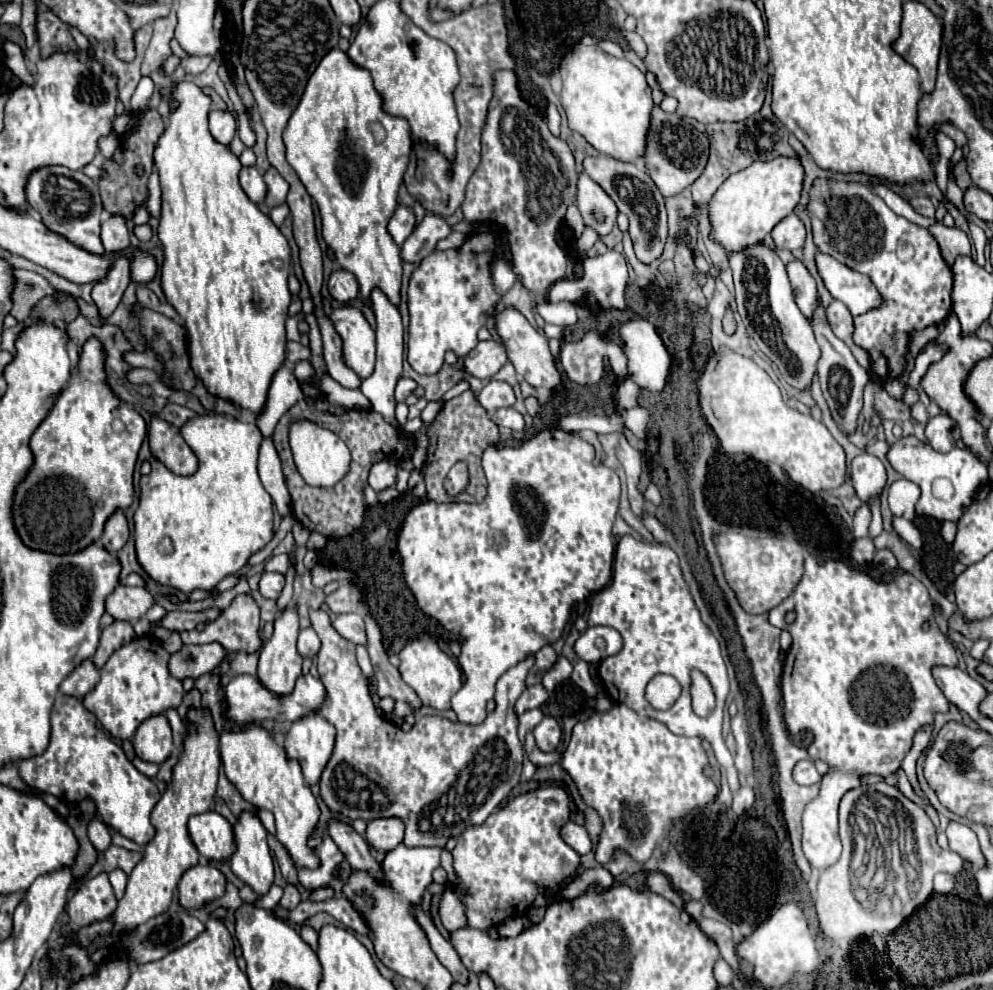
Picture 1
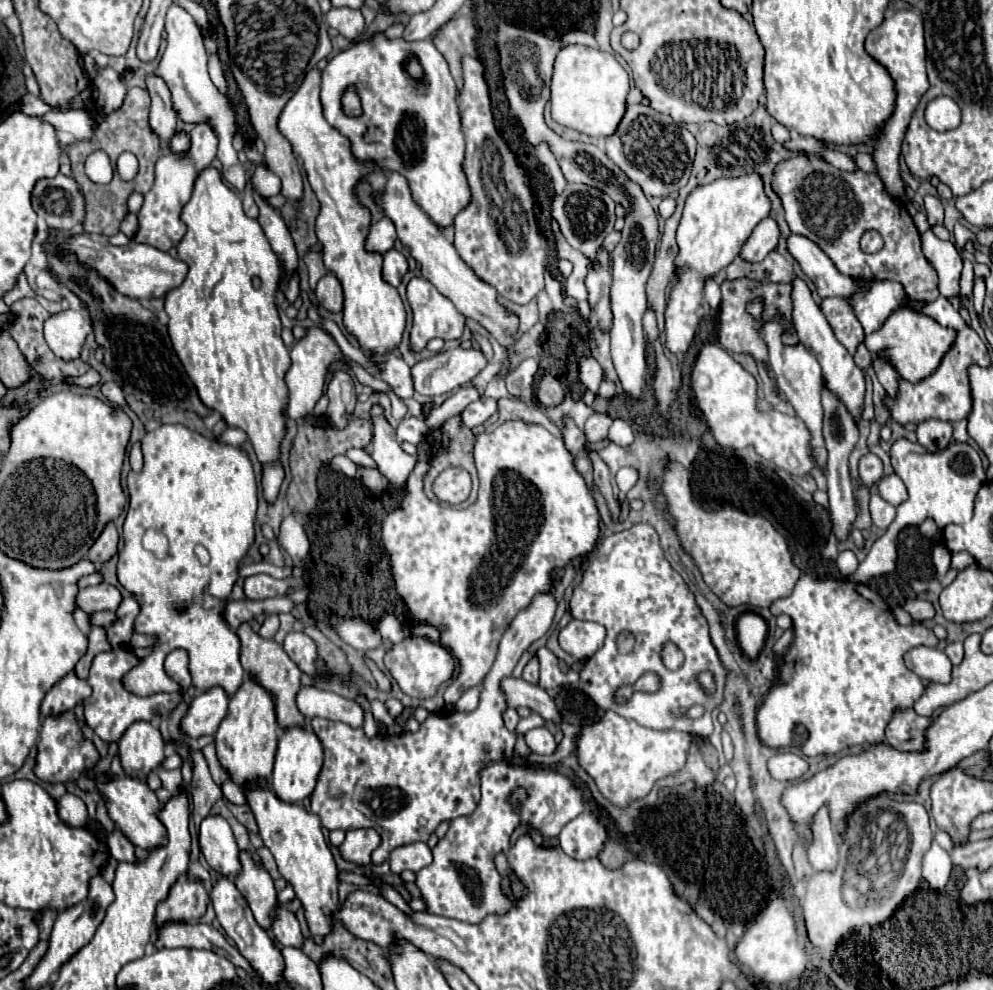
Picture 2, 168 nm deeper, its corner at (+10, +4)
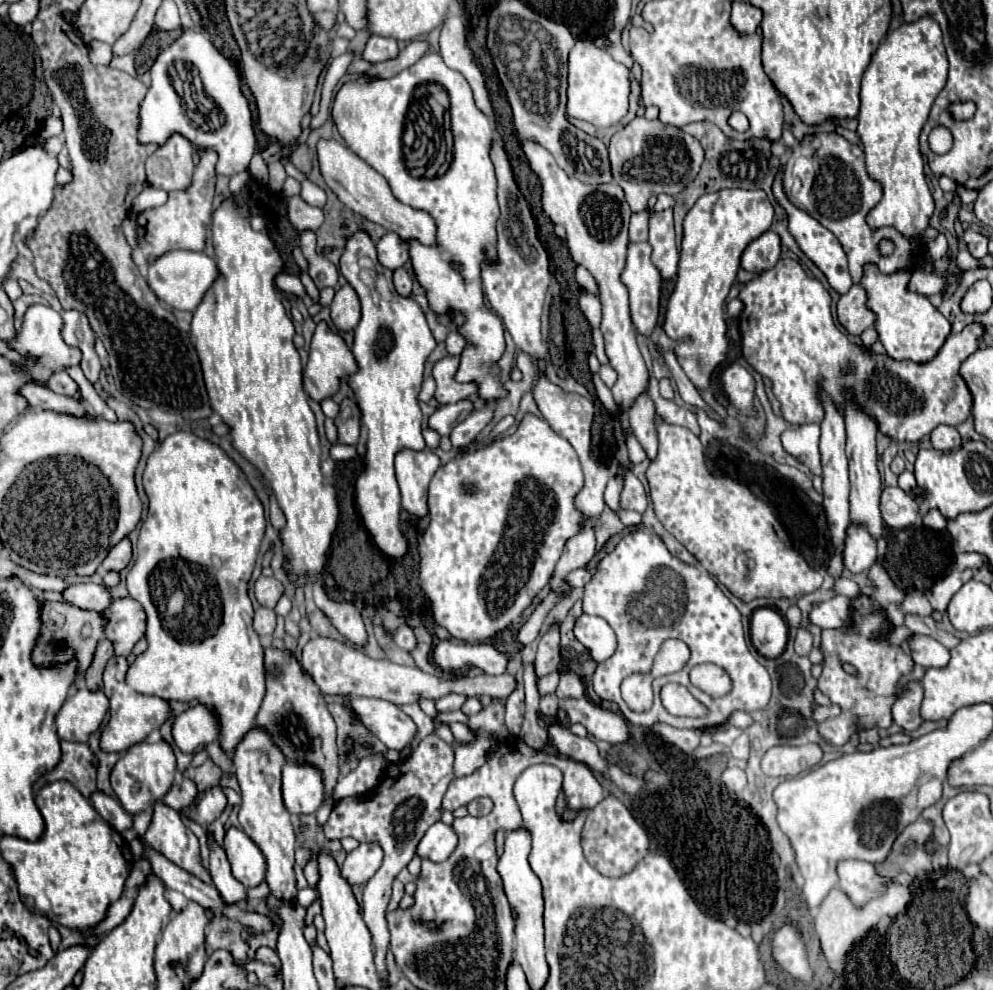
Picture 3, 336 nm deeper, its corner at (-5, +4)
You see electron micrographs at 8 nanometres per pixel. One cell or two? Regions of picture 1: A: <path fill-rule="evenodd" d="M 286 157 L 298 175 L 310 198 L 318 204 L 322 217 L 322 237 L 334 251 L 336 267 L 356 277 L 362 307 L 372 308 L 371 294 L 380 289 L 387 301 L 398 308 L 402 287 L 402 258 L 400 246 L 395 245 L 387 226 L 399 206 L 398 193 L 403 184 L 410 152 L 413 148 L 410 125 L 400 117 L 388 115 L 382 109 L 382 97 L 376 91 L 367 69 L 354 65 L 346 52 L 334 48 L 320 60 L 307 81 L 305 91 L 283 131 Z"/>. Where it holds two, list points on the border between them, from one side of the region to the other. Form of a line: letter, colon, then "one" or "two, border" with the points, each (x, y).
A: one

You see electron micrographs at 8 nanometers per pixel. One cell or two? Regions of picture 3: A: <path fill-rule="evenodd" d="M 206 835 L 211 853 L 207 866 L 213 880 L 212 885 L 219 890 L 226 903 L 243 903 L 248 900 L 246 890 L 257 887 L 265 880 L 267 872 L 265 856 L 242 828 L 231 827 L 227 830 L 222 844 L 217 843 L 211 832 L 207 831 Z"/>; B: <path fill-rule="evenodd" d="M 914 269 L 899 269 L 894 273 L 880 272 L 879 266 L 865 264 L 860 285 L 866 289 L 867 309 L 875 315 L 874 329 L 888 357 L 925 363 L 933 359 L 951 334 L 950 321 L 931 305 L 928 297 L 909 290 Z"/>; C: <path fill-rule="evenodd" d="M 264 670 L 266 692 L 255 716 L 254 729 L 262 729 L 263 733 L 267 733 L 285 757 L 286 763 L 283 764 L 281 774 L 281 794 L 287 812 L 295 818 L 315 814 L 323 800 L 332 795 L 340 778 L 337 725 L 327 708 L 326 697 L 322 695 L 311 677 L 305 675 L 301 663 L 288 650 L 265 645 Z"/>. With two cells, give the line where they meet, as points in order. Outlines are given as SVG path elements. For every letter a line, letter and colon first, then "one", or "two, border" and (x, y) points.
A: two, border (222, 844), (221, 846), (225, 852), (231, 873), (246, 889)
B: one
C: two, border (286, 762), (291, 761), (314, 766), (320, 773), (323, 792), (326, 796)

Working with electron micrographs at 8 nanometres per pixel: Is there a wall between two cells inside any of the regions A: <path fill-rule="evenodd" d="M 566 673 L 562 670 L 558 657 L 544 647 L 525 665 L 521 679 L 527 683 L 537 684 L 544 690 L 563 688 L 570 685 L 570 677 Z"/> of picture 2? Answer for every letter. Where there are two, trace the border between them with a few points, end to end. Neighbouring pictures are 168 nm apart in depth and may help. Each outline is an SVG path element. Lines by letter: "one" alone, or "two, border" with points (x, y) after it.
A: two, border (536, 655), (538, 661), (537, 683)

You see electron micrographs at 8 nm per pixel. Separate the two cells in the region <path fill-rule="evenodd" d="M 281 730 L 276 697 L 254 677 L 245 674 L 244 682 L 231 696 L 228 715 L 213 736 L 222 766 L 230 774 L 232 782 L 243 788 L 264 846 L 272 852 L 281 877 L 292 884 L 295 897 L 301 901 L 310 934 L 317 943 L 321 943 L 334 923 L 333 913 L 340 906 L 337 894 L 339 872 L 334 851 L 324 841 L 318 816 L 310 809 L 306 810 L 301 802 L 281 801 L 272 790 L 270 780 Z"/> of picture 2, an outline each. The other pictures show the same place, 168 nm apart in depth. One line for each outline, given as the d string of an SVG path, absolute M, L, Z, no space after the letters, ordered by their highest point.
M245 674L244 682L234 696L231 696L228 715L213 735L217 756L230 774L232 782L243 788L248 781L271 780L281 730L276 713L276 697L262 687L254 677Z
M267 779L248 781L243 785L247 804L255 817L259 835L274 859L281 877L292 884L295 897L301 901L306 914L309 932L317 943L330 932L333 913L339 908L339 872L333 857L334 851L324 841L321 821L304 804L281 801L274 794L271 782Z

